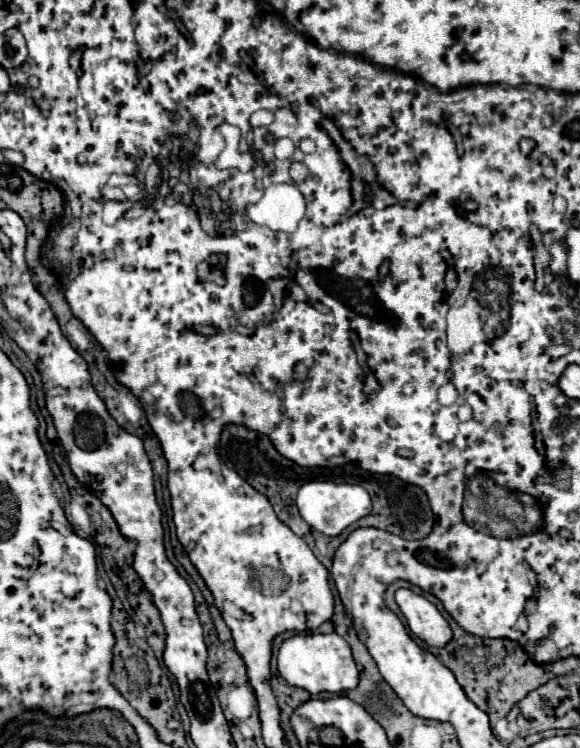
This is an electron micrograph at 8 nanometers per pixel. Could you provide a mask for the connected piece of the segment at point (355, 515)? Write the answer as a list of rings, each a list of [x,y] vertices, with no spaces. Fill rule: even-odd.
[[[307,482],[299,488],[295,500],[301,518],[317,532],[325,536],[339,536],[345,528],[355,524],[357,520],[369,516],[371,498],[363,486],[355,484],[335,484],[335,482]]]

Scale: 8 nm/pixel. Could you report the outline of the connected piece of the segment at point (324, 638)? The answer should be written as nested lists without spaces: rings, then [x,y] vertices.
[[[307,634],[293,636],[283,642],[277,656],[279,674],[291,684],[305,688],[309,694],[347,692],[359,684],[359,670],[351,656],[351,646],[339,634]]]

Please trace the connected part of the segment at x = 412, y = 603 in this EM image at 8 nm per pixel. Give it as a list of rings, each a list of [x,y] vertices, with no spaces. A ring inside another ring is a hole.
[[[397,590],[395,596],[411,632],[423,640],[429,646],[437,646],[443,648],[451,642],[453,632],[447,624],[447,620],[441,616],[441,612],[435,608],[435,604],[431,604],[429,600],[425,600],[423,596],[411,592],[411,590]]]

